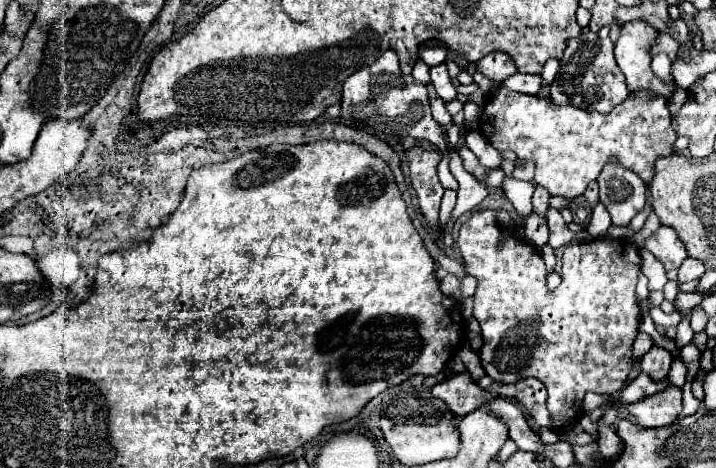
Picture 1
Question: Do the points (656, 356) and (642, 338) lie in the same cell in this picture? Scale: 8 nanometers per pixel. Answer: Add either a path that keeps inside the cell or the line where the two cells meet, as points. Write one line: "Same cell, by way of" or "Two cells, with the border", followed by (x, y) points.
Two cells, with the border (640, 360), (643, 358), (643, 355), (647, 353), (647, 351), (649, 351), (649, 349), (654, 345)

